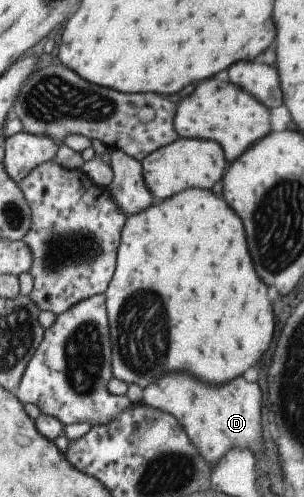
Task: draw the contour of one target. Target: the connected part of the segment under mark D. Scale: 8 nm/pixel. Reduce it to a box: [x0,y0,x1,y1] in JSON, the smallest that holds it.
[141,374,262,469]

